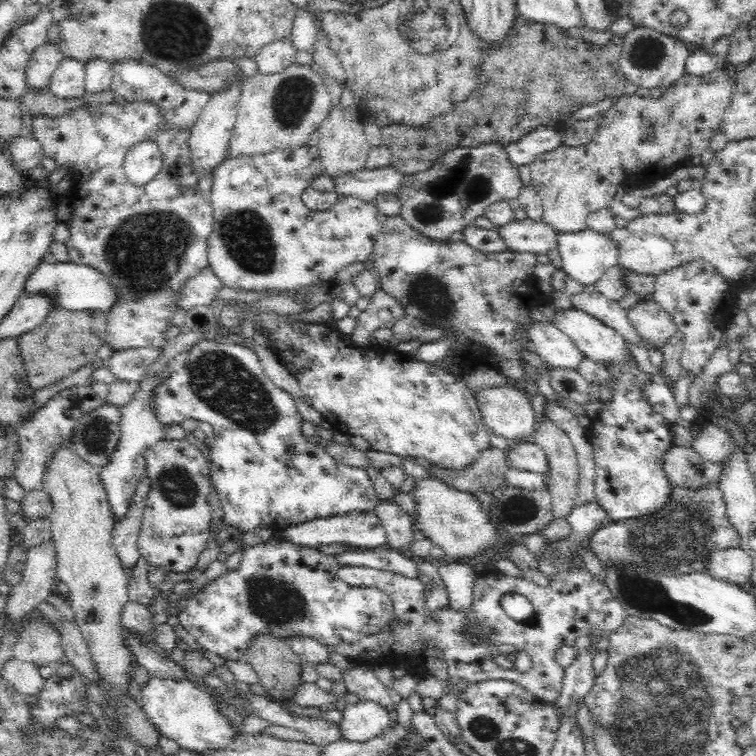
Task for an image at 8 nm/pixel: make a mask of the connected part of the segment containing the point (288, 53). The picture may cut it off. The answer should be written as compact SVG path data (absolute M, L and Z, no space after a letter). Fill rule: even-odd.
M291 35L266 44L254 56L257 66L256 72L272 74L284 70L294 63L296 52L298 52L298 49L296 49L296 43L294 43Z

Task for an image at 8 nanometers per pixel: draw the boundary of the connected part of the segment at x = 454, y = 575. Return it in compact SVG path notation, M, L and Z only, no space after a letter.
M446 560L436 564L437 579L446 587L450 605L456 609L471 606L471 591L475 574L470 561Z

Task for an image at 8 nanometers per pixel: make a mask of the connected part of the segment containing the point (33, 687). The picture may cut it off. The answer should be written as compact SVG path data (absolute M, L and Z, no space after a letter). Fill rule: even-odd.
M8 660L4 664L2 677L9 682L21 695L38 694L45 681L38 672L38 667L32 663L20 660Z

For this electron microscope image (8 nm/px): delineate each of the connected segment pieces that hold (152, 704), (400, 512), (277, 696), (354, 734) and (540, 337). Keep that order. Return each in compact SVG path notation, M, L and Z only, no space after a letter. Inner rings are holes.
M156 673L150 674L148 682L140 687L139 696L139 707L149 723L162 737L176 741L183 750L198 753L225 747L235 736L230 725L219 716L210 694L198 687L190 677L162 677Z
M382 498L374 511L386 529L389 548L408 551L410 546L420 537L420 534L414 530L414 522L410 514L404 511L394 500Z
M256 633L251 636L243 657L253 666L260 684L272 700L278 700L282 704L290 702L290 689L302 682L300 674L304 661L291 649L286 640L270 633Z
M369 700L346 706L339 722L340 739L364 744L380 736L390 724L387 710Z
M538 322L528 330L532 348L552 369L578 371L585 362L584 354L574 342L554 324Z

